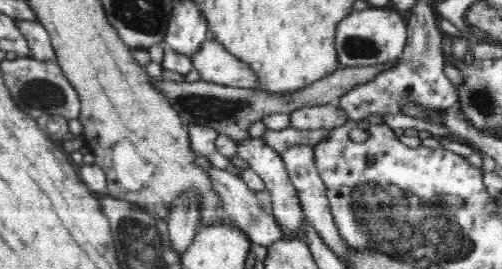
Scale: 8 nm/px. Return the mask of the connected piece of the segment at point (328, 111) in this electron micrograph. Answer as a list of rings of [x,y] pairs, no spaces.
[[[336,103],[305,106],[293,111],[290,115],[290,127],[300,132],[306,130],[331,129],[343,126],[349,118]]]

